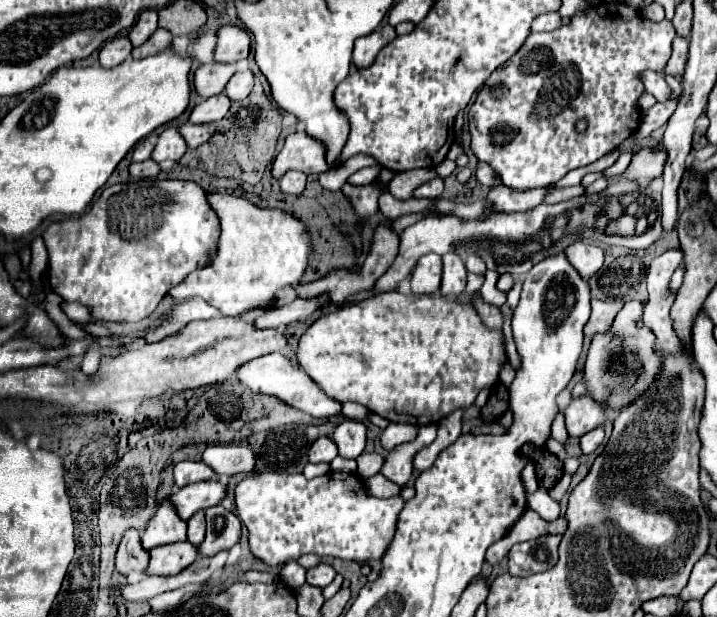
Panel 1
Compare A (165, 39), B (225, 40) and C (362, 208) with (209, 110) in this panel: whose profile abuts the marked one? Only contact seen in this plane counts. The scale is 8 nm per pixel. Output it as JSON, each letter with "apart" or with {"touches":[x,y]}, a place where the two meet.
{"A":"apart","B":"apart","C":"apart"}

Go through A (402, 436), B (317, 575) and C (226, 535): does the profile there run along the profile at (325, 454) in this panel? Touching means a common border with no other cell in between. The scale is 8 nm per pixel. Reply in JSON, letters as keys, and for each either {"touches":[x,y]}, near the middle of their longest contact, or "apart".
{"A":"apart","B":"apart","C":"apart"}

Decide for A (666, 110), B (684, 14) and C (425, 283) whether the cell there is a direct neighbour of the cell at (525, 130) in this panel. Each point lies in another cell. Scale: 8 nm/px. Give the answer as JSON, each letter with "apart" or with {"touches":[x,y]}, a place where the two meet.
{"A":{"touches":[639,121]},"B":{"touches":[673,28]},"C":"apart"}

